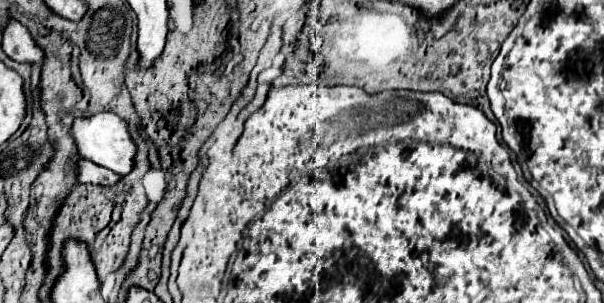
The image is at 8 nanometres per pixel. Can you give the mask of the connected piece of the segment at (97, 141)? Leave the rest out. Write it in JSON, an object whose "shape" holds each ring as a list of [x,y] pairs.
{"shape":[[[102,112],[102,114],[90,116],[90,118],[80,118],[72,126],[72,134],[74,134],[74,140],[78,144],[82,158],[86,158],[98,166],[104,166],[116,174],[122,174],[122,176],[126,176],[134,168],[136,144],[128,132],[128,122],[118,118],[116,114]]]}

